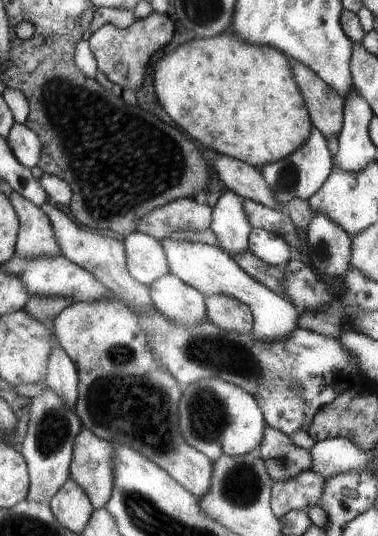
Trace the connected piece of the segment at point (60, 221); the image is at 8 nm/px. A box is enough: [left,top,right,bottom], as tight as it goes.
[42,202,153,310]

